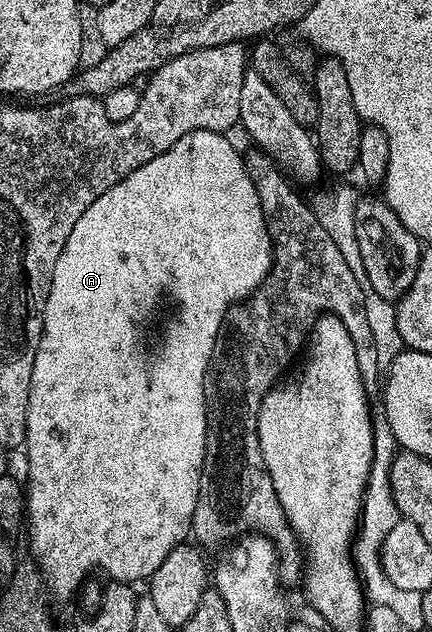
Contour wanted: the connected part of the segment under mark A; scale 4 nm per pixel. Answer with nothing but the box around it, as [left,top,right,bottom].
[25,129,273,599]

